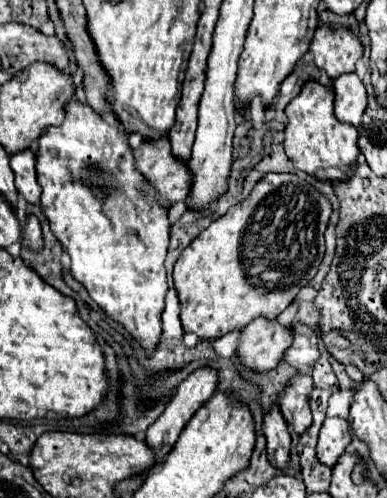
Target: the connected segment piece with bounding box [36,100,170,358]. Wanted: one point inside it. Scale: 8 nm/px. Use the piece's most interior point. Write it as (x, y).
(100, 208)

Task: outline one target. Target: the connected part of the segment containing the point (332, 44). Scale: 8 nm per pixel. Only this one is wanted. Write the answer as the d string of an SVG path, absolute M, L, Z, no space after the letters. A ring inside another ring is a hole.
M320 26L310 44L310 52L314 54L314 64L334 80L340 74L356 70L356 62L362 58L364 46L348 28Z

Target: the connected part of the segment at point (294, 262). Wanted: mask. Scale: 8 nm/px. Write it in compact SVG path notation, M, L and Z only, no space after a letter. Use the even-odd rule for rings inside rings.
M266 174L250 192L246 200L232 206L222 218L212 222L202 236L198 236L174 264L174 288L180 300L180 322L184 332L194 332L200 340L216 340L232 330L242 330L236 356L240 364L252 372L266 374L284 350L292 344L290 326L278 324L274 318L292 304L300 288L304 288L316 274L324 256L324 230L330 218L330 202L324 194L314 190L298 174Z

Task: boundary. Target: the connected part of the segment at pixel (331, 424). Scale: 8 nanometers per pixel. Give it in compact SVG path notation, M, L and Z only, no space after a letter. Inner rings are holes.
M326 418L320 428L320 436L318 436L318 444L316 444L318 460L324 466L334 468L338 458L346 452L350 440L352 440L352 436L350 436L350 426L346 420Z

